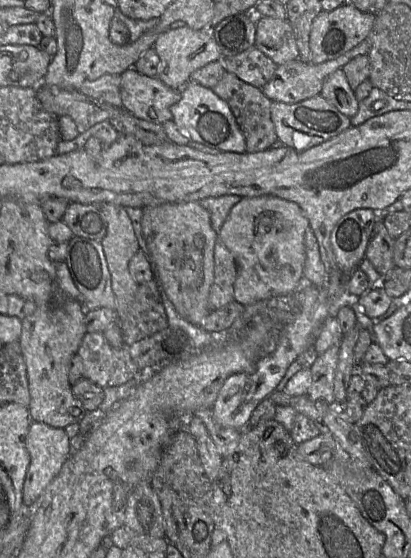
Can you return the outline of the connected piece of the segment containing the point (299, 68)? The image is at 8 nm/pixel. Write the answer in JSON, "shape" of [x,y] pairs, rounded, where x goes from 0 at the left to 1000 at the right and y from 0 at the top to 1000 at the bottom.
{"shape":[[[898,65],[837,99],[779,115],[713,108],[679,116],[664,138],[635,158],[662,181],[718,186],[779,170],[798,134],[854,106],[898,93]]]}

